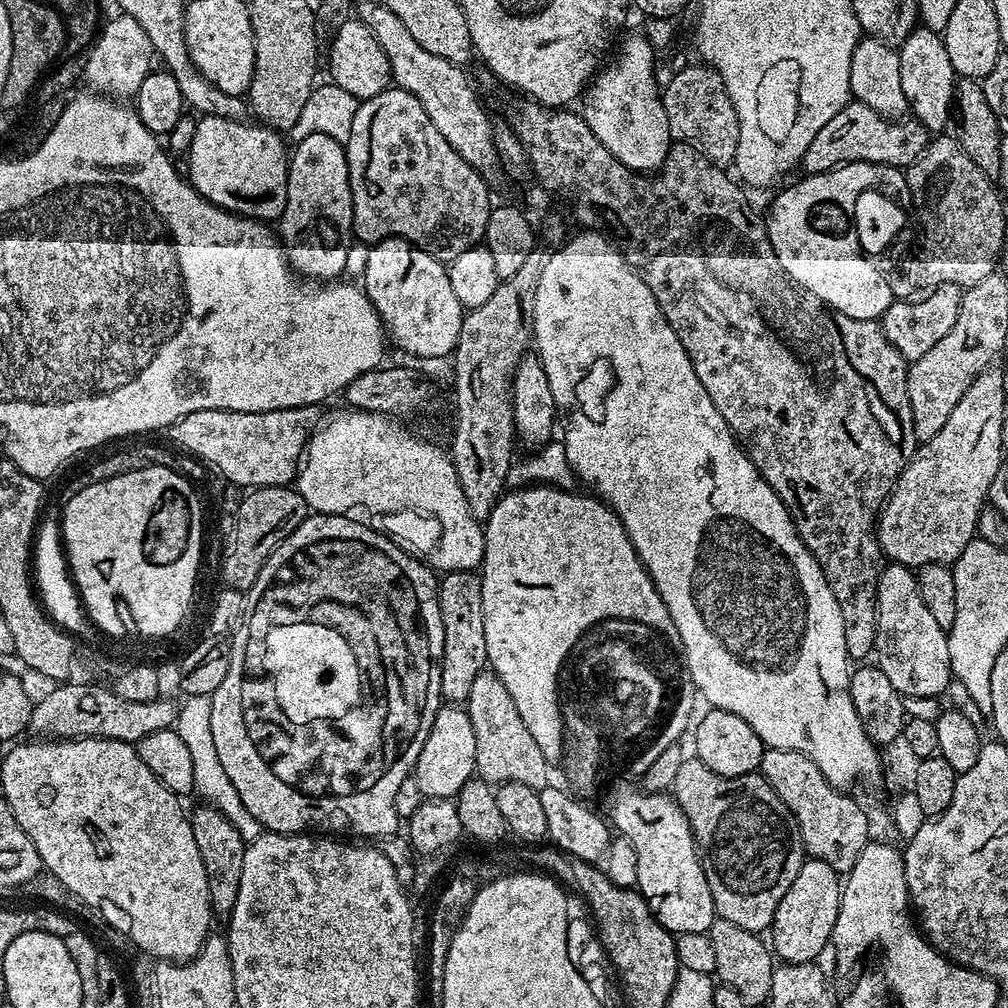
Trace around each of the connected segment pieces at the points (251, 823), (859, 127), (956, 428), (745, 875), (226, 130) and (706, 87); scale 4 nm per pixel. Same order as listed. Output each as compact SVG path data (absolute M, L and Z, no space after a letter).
M184 696L176 711L175 729L178 738L186 742L190 749L190 758L194 761L195 791L204 795L203 799L212 807L218 809L245 838L259 836L262 829L254 814L242 806L242 798L238 798L238 790L234 790L234 782L226 778L226 770L222 770L222 762L218 762L218 750L214 750L214 734L210 734L210 710L212 709L212 697L210 696Z
M849 102L818 134L814 134L814 142L806 146L806 154L802 161L805 173L828 172L831 168L839 168L841 164L854 162L870 162L885 164L895 168L907 169L924 152L928 145L930 133L914 118L888 120L882 114L870 110L870 106Z
M989 366L986 370L982 370L982 374L978 374L978 378L974 378L974 382L970 382L970 390L966 390L966 394L962 394L958 406L954 406L954 411L950 413L950 418L946 418L946 423L943 424L942 430L938 430L938 434L934 434L934 438L923 441L916 451L911 453L910 459L904 465L904 469L896 477L896 484L892 487L892 492L884 503L883 508L880 509L880 518L876 521L876 537L885 557L891 563L905 564L907 568L913 570L919 570L923 564L951 565L958 558L958 554L962 554L962 550L966 550L968 543L977 535L976 523L980 513L986 507L986 501L992 491L992 483L998 474L1002 461L1005 459L1004 447L1006 447L1006 441L1002 434L1002 422L1004 421L1002 410L1006 407L1006 400L1004 400L1004 372L996 367Z
M686 758L682 762L670 792L688 820L692 837L696 839L700 865L704 868L710 894L714 898L717 917L726 922L734 922L734 926L742 926L742 930L767 933L772 926L774 910L778 910L778 902L782 902L782 894L790 890L806 859L796 819L782 798L778 798L770 782L766 782L759 771L741 776L723 776L714 774L710 766L695 758Z
M200 116L186 153L186 179L192 189L214 206L236 216L261 222L279 221L286 210L289 149L284 149L277 129L256 122Z
M703 62L676 72L668 85L663 85L662 99L666 122L673 141L696 148L714 166L728 170L735 165L738 150L738 114L722 78Z

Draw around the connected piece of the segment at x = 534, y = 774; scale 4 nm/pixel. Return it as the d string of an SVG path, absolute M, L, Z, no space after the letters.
M485 670L474 678L474 687L470 690L466 701L470 726L474 726L474 746L476 747L476 776L485 780L487 784L499 786L506 782L522 782L526 786L535 788L549 787L548 768L550 761L542 754L542 749L538 747L538 742L534 742L530 730L526 730L526 722L522 722L518 710L514 707L514 698L506 691L506 686L502 686L502 678L498 678L496 673Z

